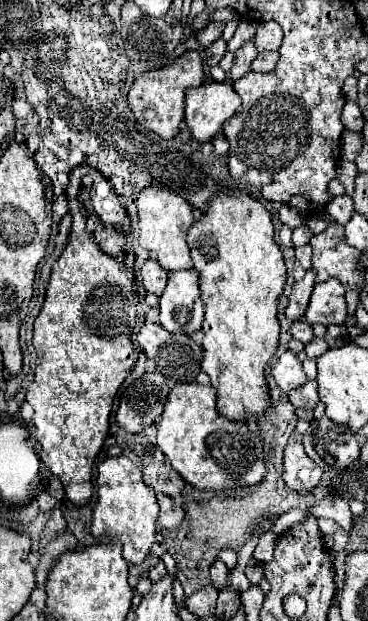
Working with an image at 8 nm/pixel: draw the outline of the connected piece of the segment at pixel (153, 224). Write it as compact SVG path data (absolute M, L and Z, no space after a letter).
M145 187L143 193L139 195L137 201L137 209L139 209L139 243L143 249L147 249L157 261L159 265L173 273L179 269L189 269L191 267L191 257L189 257L189 247L187 247L187 231L189 225L193 225L195 215L193 215L193 207L189 201L181 199L181 195L173 195L173 191L161 189L157 187Z

